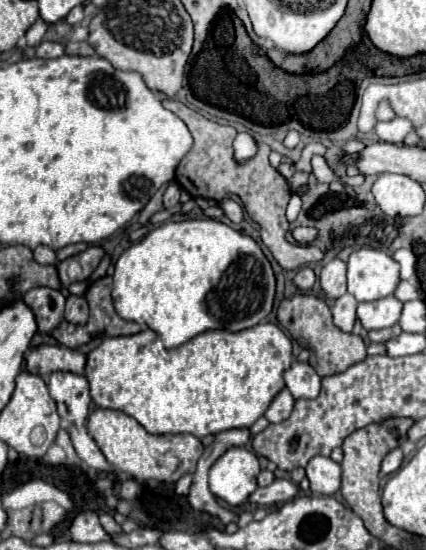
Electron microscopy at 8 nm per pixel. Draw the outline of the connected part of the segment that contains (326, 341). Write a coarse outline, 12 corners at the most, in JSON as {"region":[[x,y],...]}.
{"region":[[283,300],[277,320],[321,378],[367,358],[361,336],[339,330],[325,300]]}

